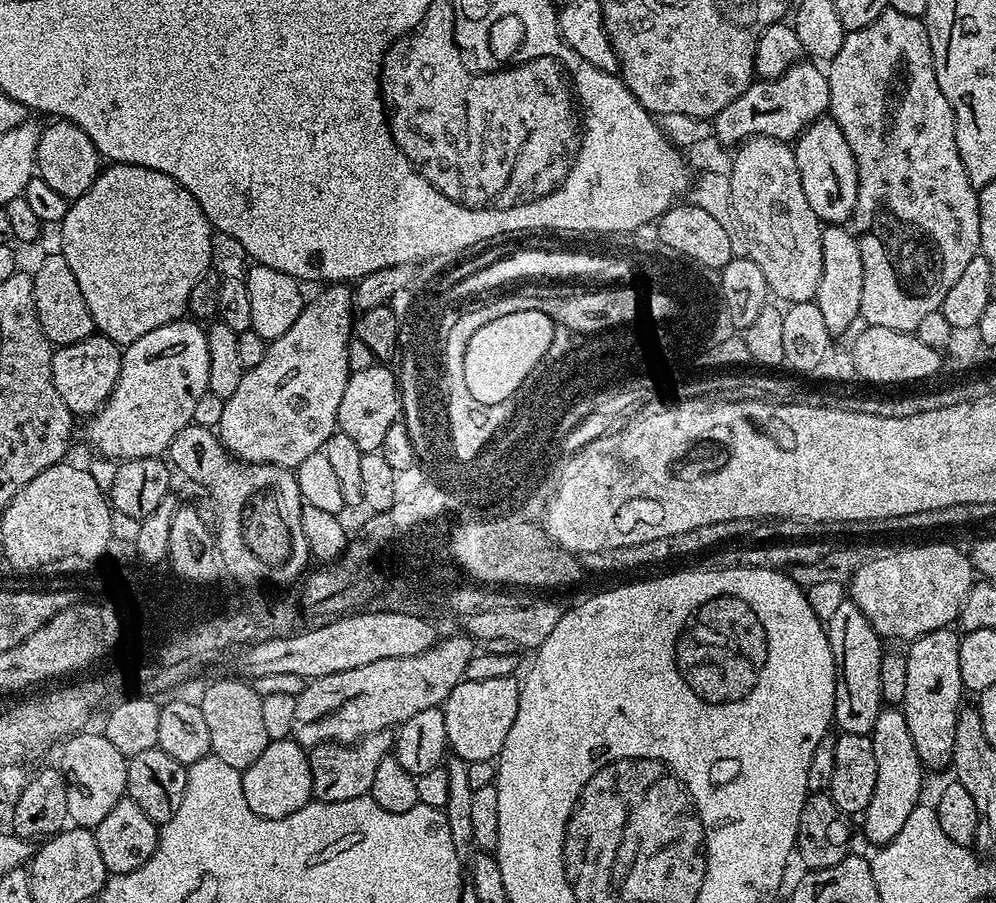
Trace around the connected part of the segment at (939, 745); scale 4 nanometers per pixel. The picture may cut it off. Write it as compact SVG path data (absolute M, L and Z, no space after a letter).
M951 627L939 628L911 641L906 649L907 681L902 711L906 726L910 726L910 734L914 737L918 758L928 770L947 769L952 763L956 713L962 707L960 695L966 692L958 670L960 636L952 631Z

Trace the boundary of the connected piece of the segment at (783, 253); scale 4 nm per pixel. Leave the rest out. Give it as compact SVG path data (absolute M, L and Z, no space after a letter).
M753 136L752 139L743 141L735 149L735 152L736 157L732 160L732 172L727 173L727 178L730 182L730 195L734 198L734 214L738 214L742 240L748 243L747 255L762 270L762 274L768 283L768 291L777 301L785 302L784 300L789 300L792 304L804 304L807 300L808 303L815 301L818 282L822 278L822 238L820 237L822 222L814 214L814 210L810 210L810 202L806 202L806 193L802 191L802 174L798 174L798 162L796 161L793 145L782 140L775 140L769 136Z

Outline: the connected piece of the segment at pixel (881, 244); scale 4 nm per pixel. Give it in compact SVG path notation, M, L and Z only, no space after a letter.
M887 7L870 26L857 32L849 32L842 42L842 50L827 65L826 75L830 86L830 102L828 112L830 119L842 130L850 150L854 154L854 162L858 166L858 198L854 213L855 231L860 241L862 254L862 306L860 314L865 325L889 327L890 330L915 333L918 322L926 318L926 314L934 314L942 306L942 298L946 298L946 290L958 282L962 270L980 252L980 198L977 189L973 188L966 174L966 166L962 166L962 158L958 154L956 141L956 119L950 102L946 102L946 94L942 94L942 86L938 86L938 78L934 74L934 62L930 50L928 28L919 16L898 14L898 10Z

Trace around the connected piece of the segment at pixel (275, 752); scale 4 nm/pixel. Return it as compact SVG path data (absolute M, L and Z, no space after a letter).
M295 739L274 740L268 743L266 750L258 754L258 759L243 769L242 772L242 794L246 794L246 803L250 805L250 810L262 818L286 818L302 806L306 806L313 799L312 778L310 776L310 762L308 761L308 752L305 745L296 743Z

